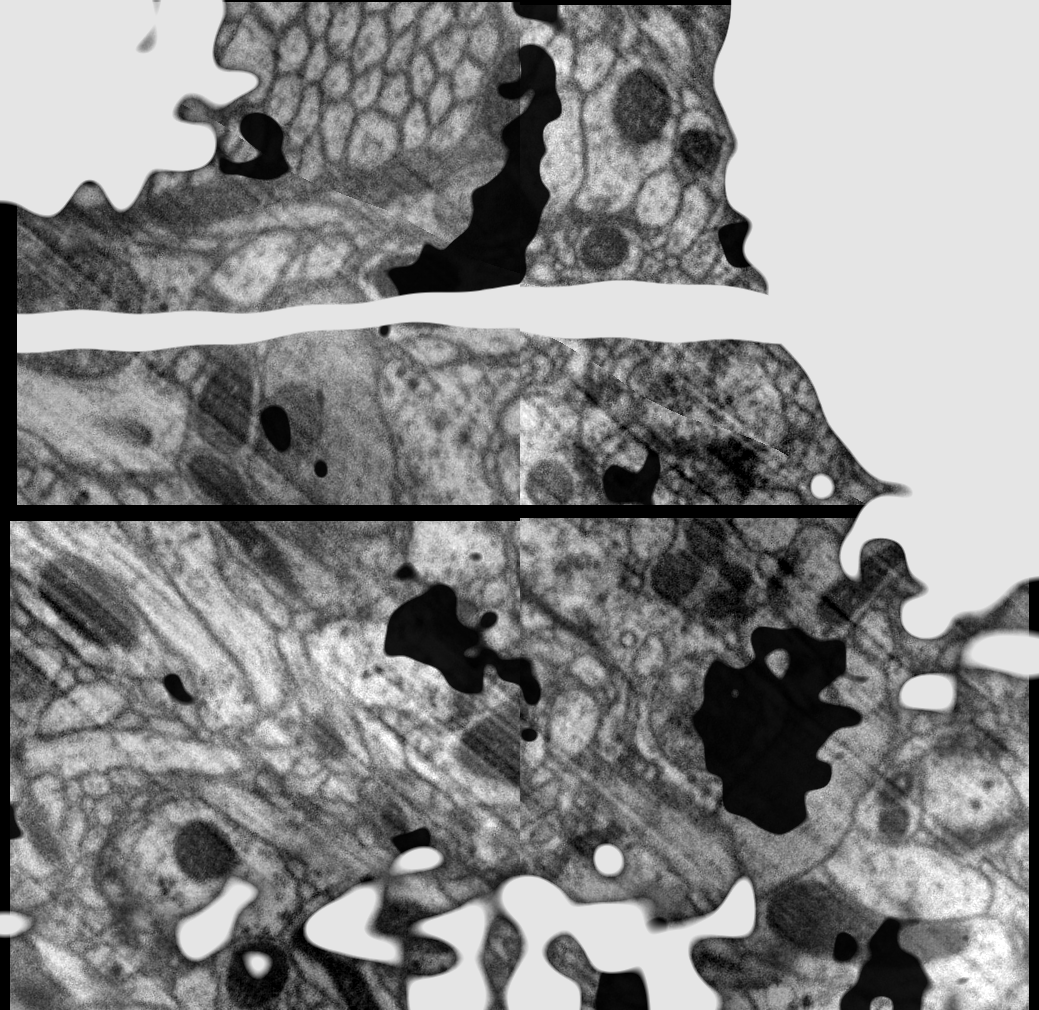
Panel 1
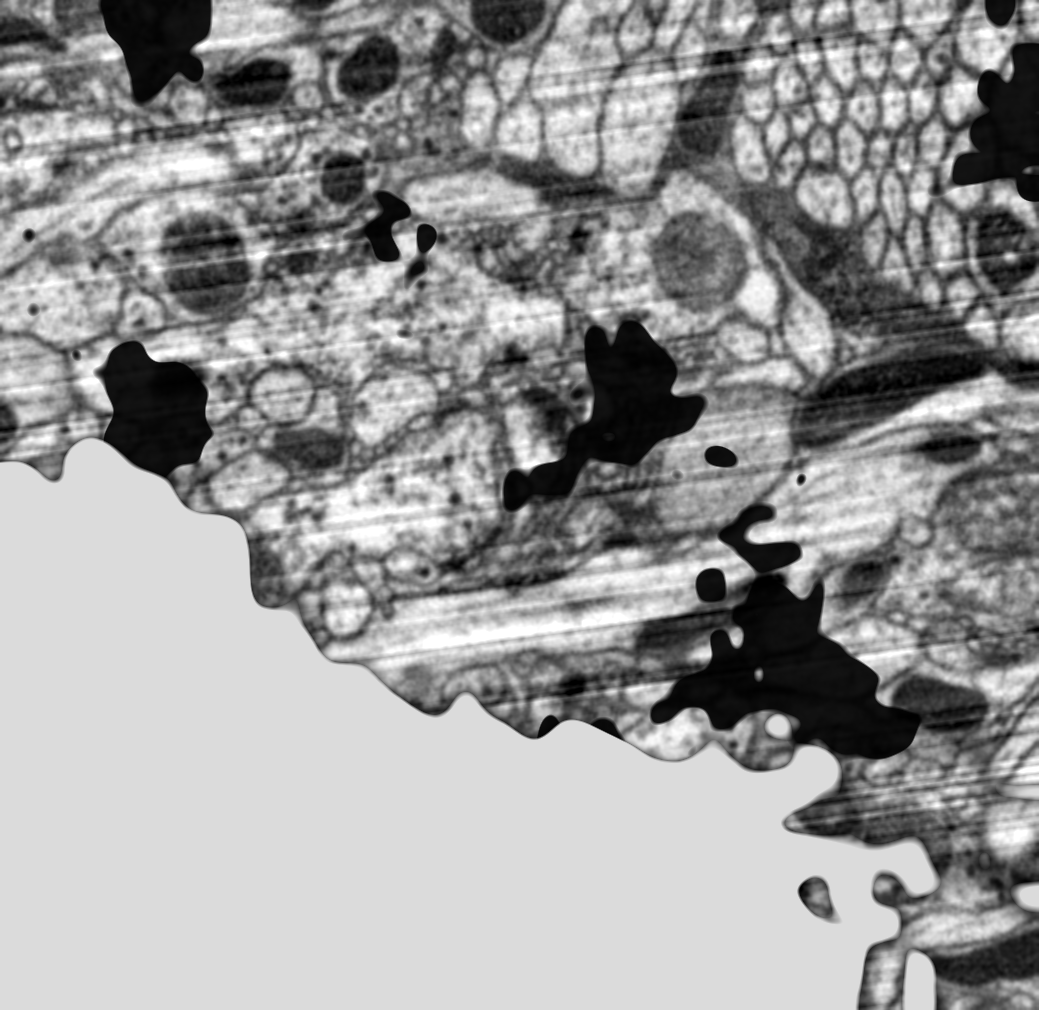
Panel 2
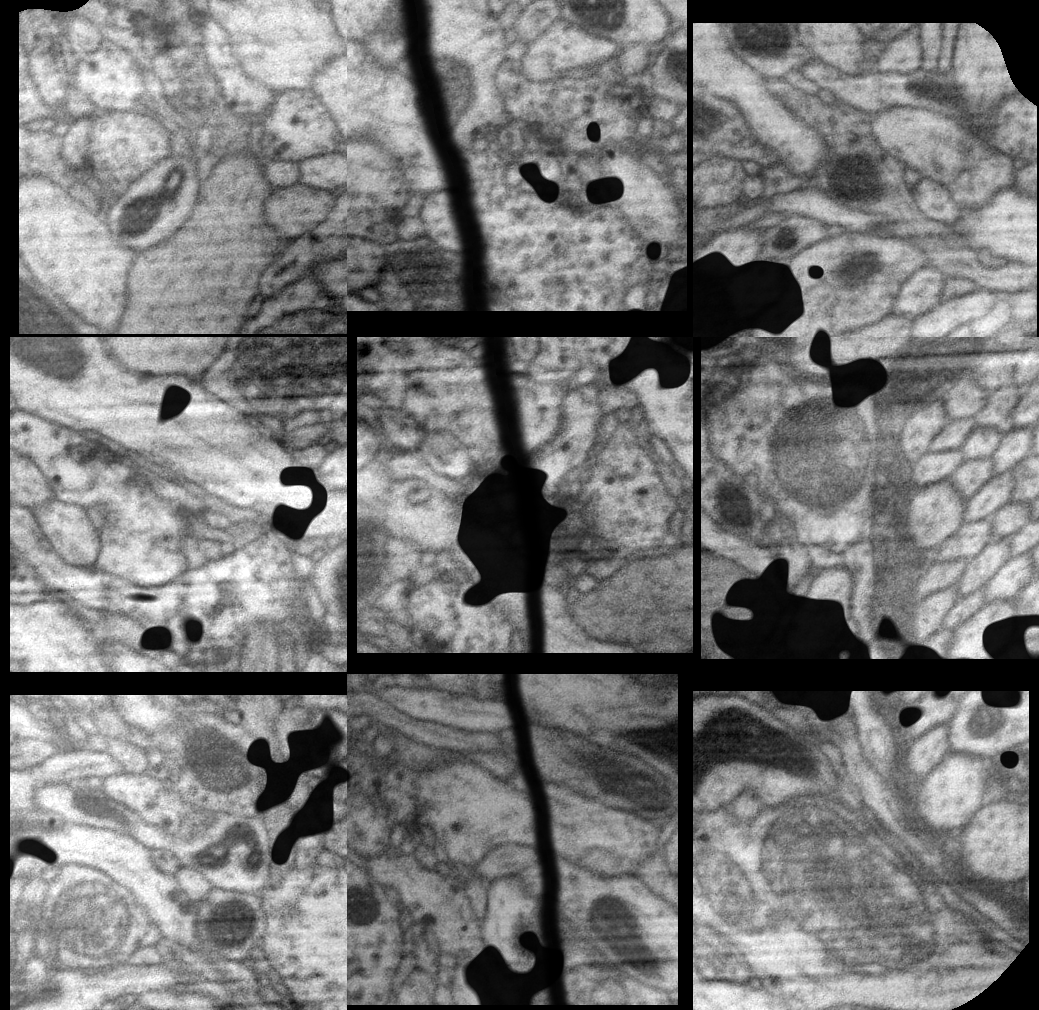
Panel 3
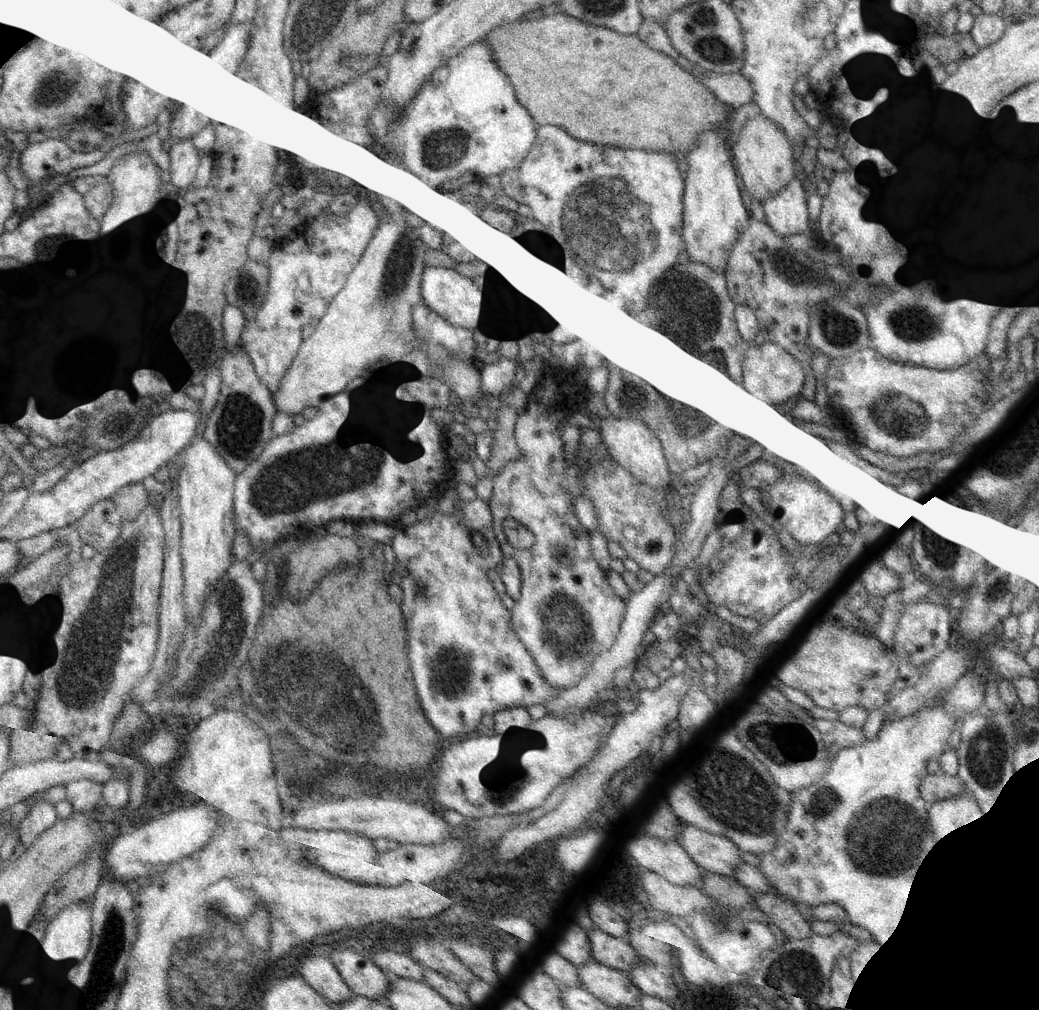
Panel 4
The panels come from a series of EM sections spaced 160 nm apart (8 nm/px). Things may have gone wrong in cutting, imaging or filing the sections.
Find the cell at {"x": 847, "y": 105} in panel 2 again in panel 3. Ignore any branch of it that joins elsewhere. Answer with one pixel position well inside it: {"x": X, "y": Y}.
{"x": 1031, "y": 474}

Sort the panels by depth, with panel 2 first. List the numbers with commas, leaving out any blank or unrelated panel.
2, 3, 1, 4

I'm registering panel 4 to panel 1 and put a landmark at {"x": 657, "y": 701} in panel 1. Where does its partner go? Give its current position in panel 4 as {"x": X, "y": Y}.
{"x": 577, "y": 253}

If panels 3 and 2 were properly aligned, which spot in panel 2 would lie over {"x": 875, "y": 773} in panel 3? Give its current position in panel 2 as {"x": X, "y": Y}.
{"x": 964, "y": 405}

